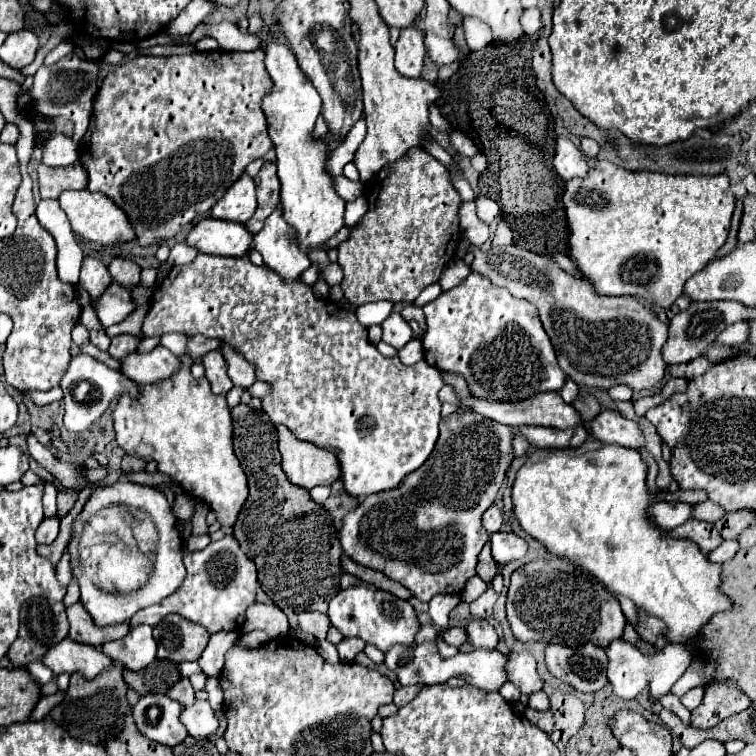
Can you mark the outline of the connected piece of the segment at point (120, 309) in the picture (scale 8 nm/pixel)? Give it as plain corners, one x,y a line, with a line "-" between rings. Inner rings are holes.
110,283
110,287
98,299
94,299
92,307
98,313
100,323
120,323
134,309
130,289
124,289
118,283

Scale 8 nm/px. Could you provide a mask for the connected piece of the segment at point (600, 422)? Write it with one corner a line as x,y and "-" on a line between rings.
602,411
592,423
590,423
590,433
594,439
602,443
614,443
630,449
642,449
644,435
642,429
636,421
624,419
618,411

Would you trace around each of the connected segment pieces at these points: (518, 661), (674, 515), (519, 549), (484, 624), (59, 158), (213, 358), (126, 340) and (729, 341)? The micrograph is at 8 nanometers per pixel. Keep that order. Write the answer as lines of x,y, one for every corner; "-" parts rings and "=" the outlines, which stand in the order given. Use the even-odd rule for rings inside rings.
530,653
508,655
508,671
510,681
520,689
520,693
532,695
536,691
542,691
544,683
536,673
536,659
=
652,503
650,519
662,529
676,529
692,519
692,505
688,503
=
504,531
490,535
490,547
492,547
492,559
498,565
520,559
528,549
528,545
522,537
514,535
514,533
504,533
=
474,619
468,623
466,627
468,639
474,645
474,649
496,649
498,645
498,635
494,631
494,627
486,621
486,619
=
52,135
42,145
42,163
48,167
68,167
78,159
78,145
66,135
=
210,351
202,357
202,365
206,369
206,379
212,385
214,393
228,393
232,389
232,381
228,377
228,363
222,355
222,351
=
122,333
122,335
116,335
116,337
112,339
108,353
110,353
114,359
124,359
124,357
130,355
134,349
136,349
136,335
=
736,323
736,325
732,325
732,327
728,327
726,331
722,331
720,335
718,335
718,343
720,345
728,345
728,347
736,347
736,345
742,345
744,341
748,339
748,325
746,323

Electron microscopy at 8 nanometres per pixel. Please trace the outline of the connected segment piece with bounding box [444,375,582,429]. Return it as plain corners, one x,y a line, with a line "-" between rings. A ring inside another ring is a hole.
444,375
444,383
454,385
458,397
462,399
462,405
472,407
476,413
498,421
502,425
510,425
510,427
520,427
520,425
538,425
538,427
552,427
552,429
570,429
570,427
578,427
582,423
582,417
578,417
578,411
568,405
560,393
544,393
544,395
534,395
534,399
526,399
522,403
490,403
490,401
478,401
478,399
470,399
470,393
466,391
466,385
462,383
462,379
458,379
458,375

